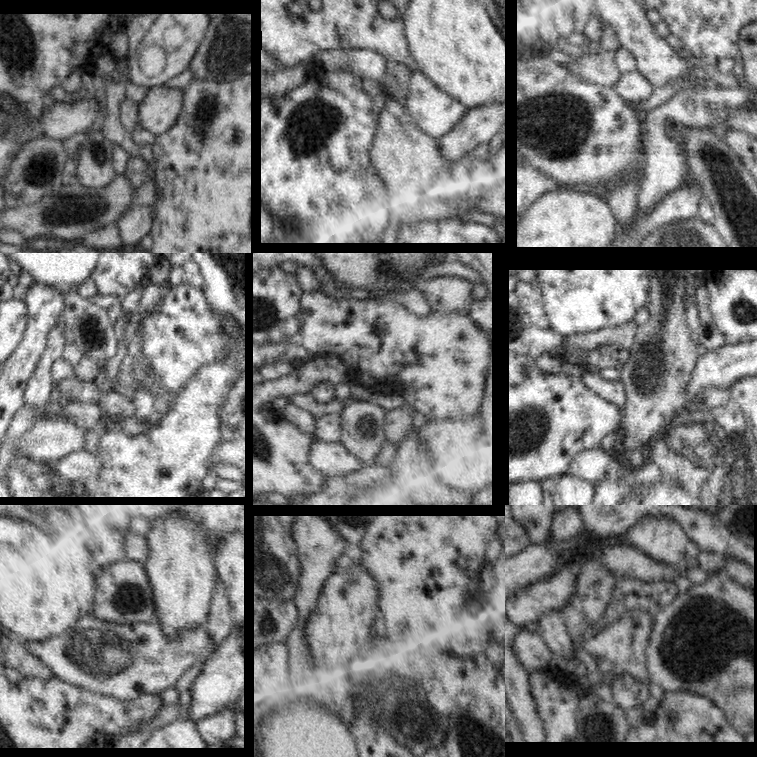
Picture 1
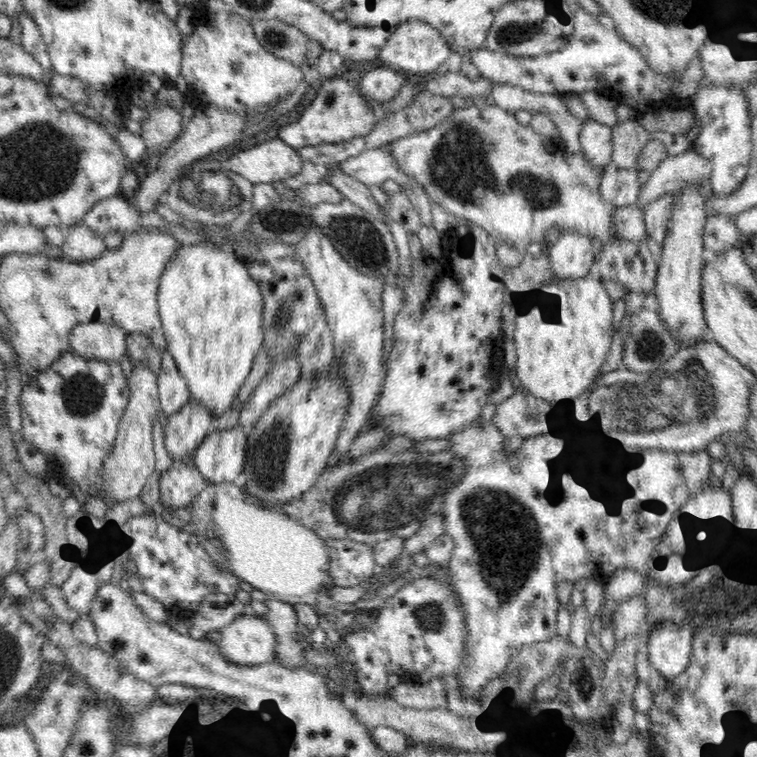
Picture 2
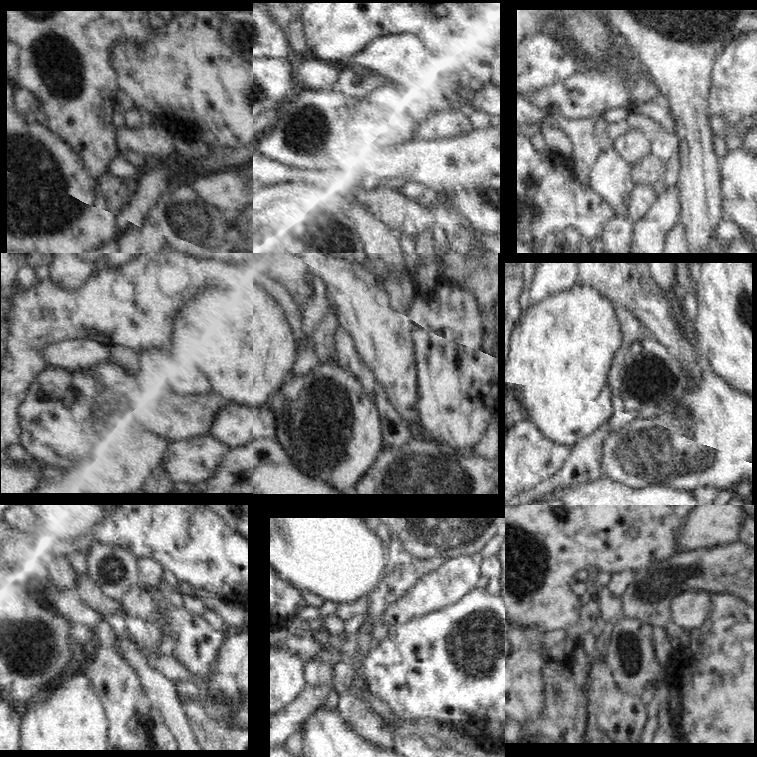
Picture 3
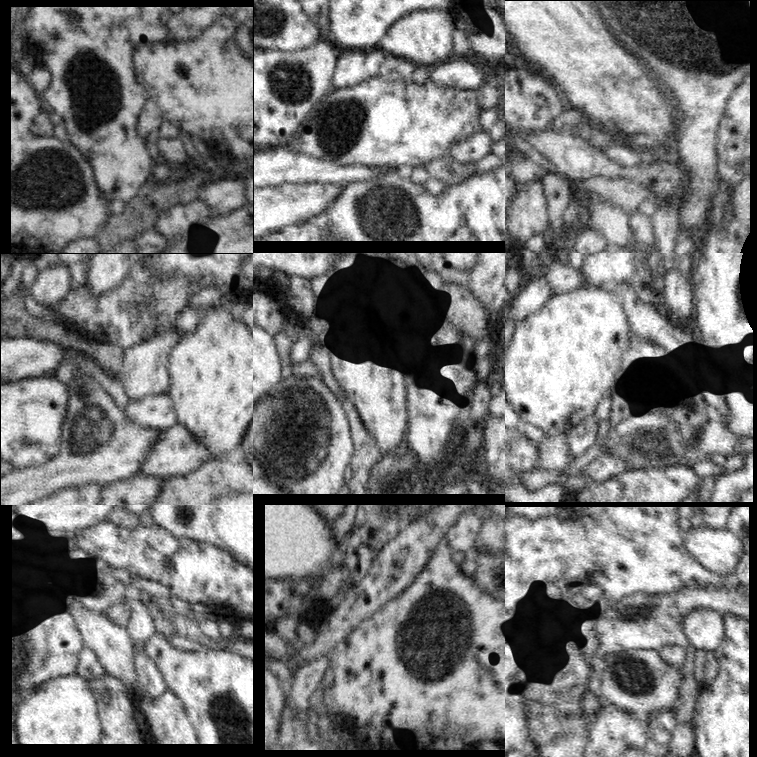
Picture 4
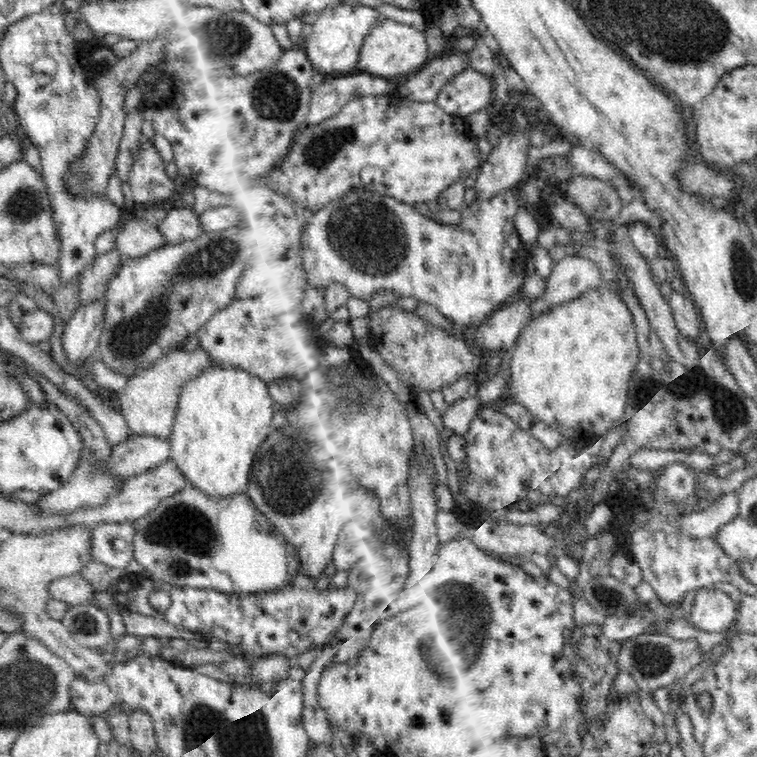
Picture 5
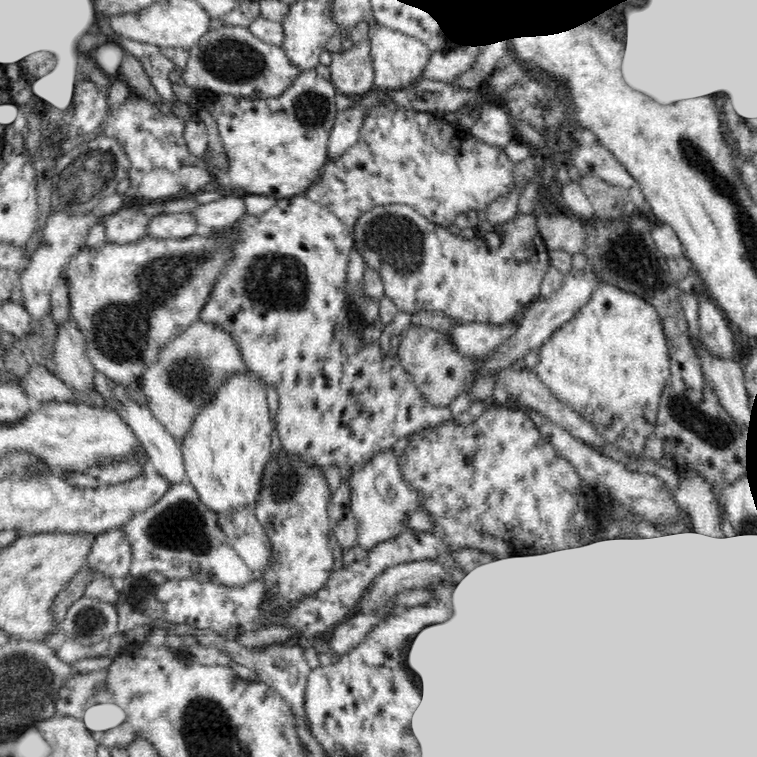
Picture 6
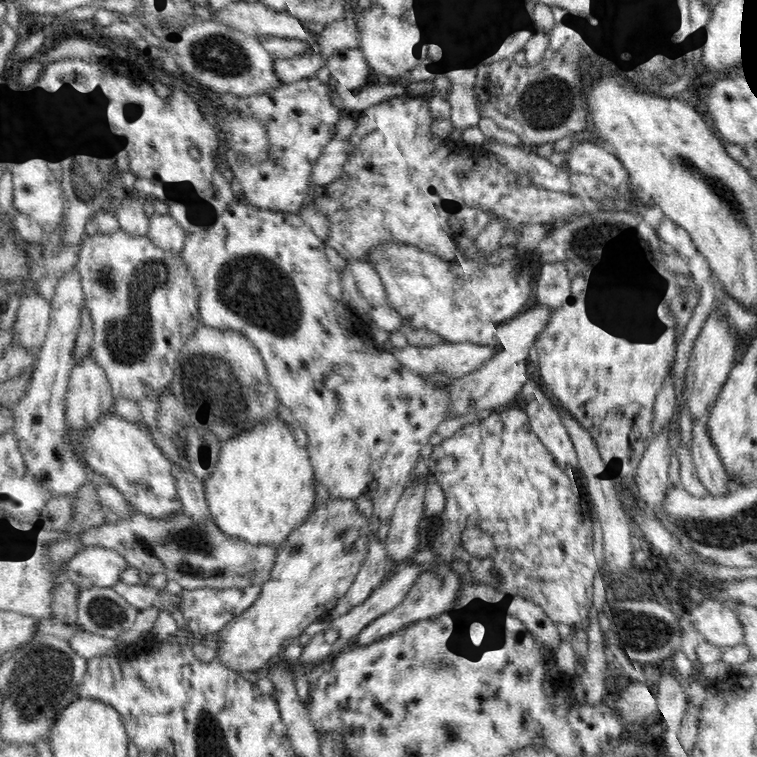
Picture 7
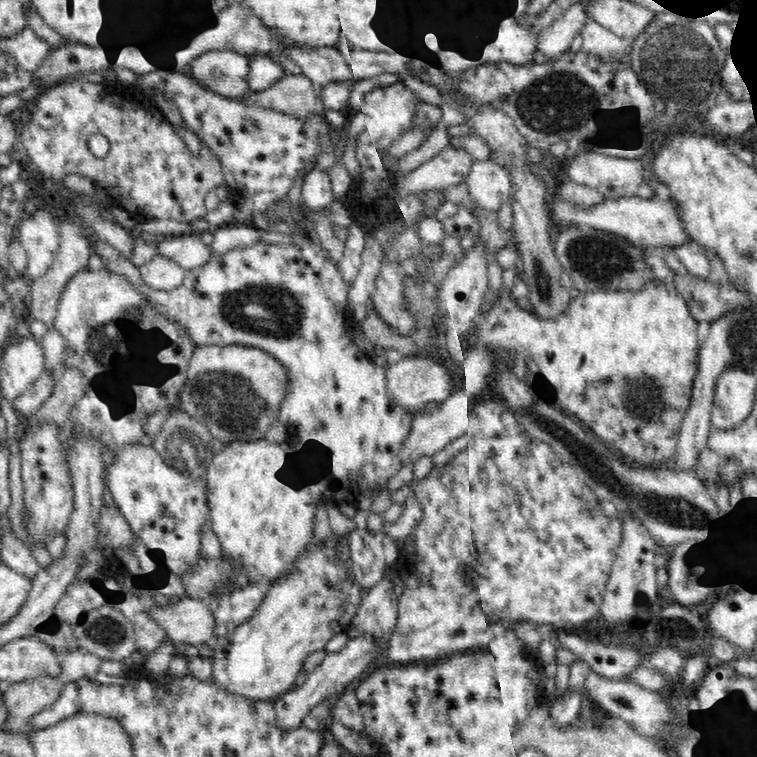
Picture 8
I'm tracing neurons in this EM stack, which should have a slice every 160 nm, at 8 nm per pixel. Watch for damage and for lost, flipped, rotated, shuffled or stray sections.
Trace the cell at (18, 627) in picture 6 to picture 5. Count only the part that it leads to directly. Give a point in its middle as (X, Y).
(24, 566)

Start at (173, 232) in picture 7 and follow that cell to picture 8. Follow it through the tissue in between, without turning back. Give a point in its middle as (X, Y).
(162, 274)

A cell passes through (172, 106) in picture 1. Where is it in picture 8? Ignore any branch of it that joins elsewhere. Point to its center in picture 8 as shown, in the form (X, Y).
(741, 617)

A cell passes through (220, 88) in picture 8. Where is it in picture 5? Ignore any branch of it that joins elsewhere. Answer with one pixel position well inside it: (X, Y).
(226, 45)

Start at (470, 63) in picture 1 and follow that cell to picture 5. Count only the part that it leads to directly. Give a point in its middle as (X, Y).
(224, 414)

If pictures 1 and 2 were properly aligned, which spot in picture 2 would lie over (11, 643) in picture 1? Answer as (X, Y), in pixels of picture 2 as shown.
(525, 401)

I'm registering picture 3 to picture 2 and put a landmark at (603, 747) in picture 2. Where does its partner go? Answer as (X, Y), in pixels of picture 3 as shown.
(612, 701)

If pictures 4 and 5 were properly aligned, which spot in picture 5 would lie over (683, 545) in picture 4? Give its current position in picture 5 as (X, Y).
(698, 524)

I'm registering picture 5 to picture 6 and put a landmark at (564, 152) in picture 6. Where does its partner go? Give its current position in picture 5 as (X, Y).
(551, 155)

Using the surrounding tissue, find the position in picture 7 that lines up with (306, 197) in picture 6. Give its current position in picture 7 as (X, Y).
(290, 203)

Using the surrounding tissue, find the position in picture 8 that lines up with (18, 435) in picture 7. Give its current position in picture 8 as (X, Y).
(19, 454)

